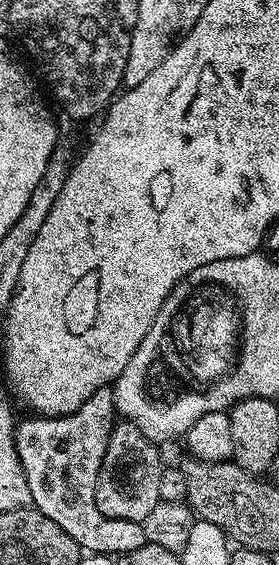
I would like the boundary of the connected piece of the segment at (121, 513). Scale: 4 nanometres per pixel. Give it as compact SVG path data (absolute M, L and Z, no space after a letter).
M116 423L107 438L105 458L101 462L99 477L95 483L97 510L110 520L137 520L149 518L153 506L160 502L161 474L165 461L159 457L160 445L145 434L141 434L135 424Z

